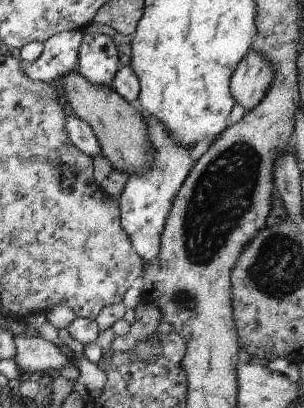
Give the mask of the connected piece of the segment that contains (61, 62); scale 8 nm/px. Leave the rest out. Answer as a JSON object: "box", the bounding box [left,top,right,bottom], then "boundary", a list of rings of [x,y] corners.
{"box":[24,30,83,84],"boundary":[[[72,30],[53,35],[45,44],[41,44],[40,59],[33,63],[24,63],[24,71],[31,80],[40,80],[56,84],[59,77],[69,73],[69,71],[77,70],[78,53],[83,40],[81,30]]]}

